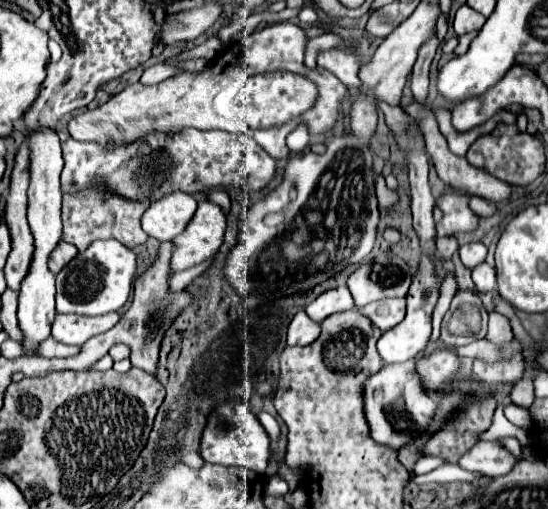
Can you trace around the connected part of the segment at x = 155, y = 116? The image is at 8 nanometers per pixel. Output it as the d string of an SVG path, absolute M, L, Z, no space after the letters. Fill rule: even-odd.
M289 21L269 25L267 29L249 35L245 41L231 45L225 55L213 61L203 73L179 73L157 85L145 87L141 83L127 85L121 93L117 93L105 105L79 113L69 121L69 133L75 141L81 143L99 143L103 147L117 143L127 145L139 139L145 139L149 133L181 133L183 127L195 129L219 129L227 133L247 133L253 137L273 159L289 159L289 149L285 145L285 137L299 125L309 123L309 131L313 135L325 135L331 131L331 125L337 119L339 101L345 97L345 85L327 69L307 69L303 65L305 51L305 33L299 25ZM271 71L289 71L307 77L317 85L317 99L311 109L301 113L299 117L287 121L281 127L257 129L255 131L255 115L245 115L245 85L251 75L269 75Z

